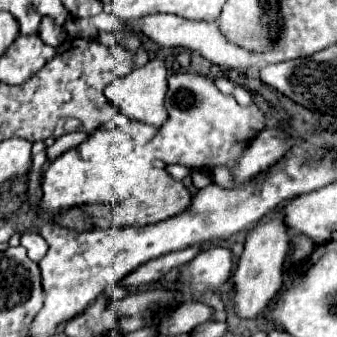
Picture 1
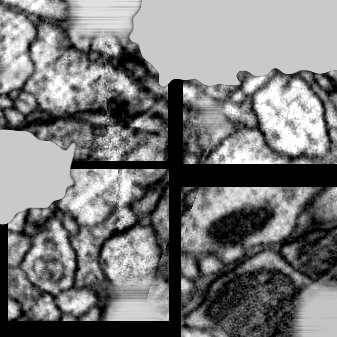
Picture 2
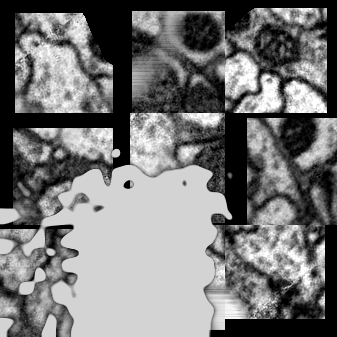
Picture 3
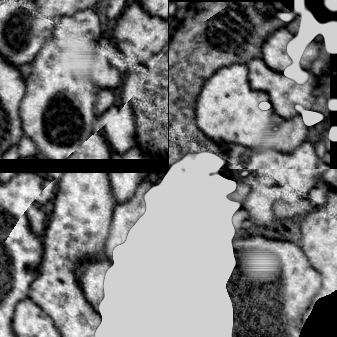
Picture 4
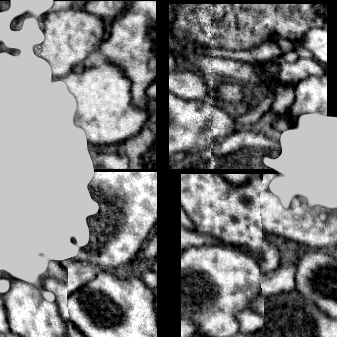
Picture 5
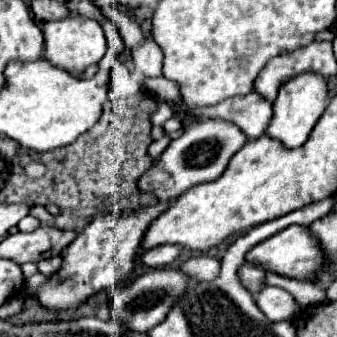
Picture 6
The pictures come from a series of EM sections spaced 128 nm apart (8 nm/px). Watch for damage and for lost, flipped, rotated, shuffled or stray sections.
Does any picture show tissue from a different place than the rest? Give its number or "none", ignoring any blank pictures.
none

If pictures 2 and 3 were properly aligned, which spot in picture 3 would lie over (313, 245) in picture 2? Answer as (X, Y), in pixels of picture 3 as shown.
(211, 98)

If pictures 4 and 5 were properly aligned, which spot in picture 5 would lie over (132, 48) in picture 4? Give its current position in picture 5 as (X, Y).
(224, 78)

